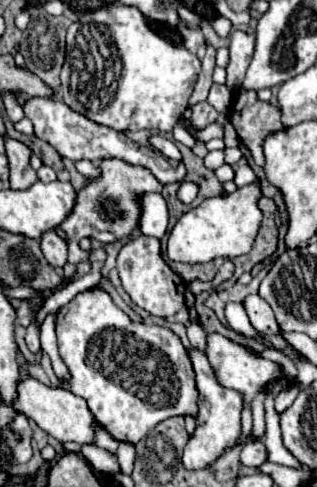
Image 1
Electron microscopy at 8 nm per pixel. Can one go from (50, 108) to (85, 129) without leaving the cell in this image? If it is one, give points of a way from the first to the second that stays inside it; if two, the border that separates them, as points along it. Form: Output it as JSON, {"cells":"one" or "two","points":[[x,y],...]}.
{"cells":"one","points":[[54,124],[72,131]]}

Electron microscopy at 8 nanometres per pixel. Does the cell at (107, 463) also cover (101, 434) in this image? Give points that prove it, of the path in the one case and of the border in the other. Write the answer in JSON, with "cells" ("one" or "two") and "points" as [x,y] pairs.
{"cells":"two","points":[[95,444],[98,447],[102,447],[102,449],[108,449],[108,451],[116,452]]}

